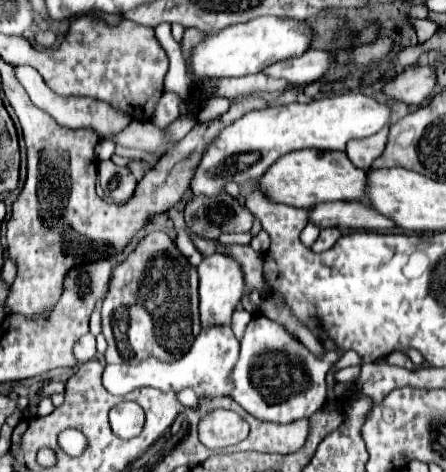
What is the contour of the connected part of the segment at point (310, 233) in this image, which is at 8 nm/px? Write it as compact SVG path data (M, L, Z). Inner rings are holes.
M308 223L308 225L304 227L304 231L302 231L302 243L304 243L306 247L310 247L310 245L318 239L318 233L320 233L320 227L316 227L314 223Z

